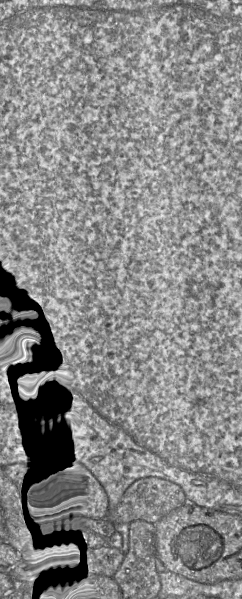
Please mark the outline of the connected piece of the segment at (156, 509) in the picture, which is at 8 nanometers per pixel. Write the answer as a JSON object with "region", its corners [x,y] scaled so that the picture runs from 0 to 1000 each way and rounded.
{"region":[[[595,796],[558,801],[517,818],[463,853],[434,845],[430,866],[463,878],[558,868],[636,875],[764,838],[764,823],[736,808],[653,796]]]}

